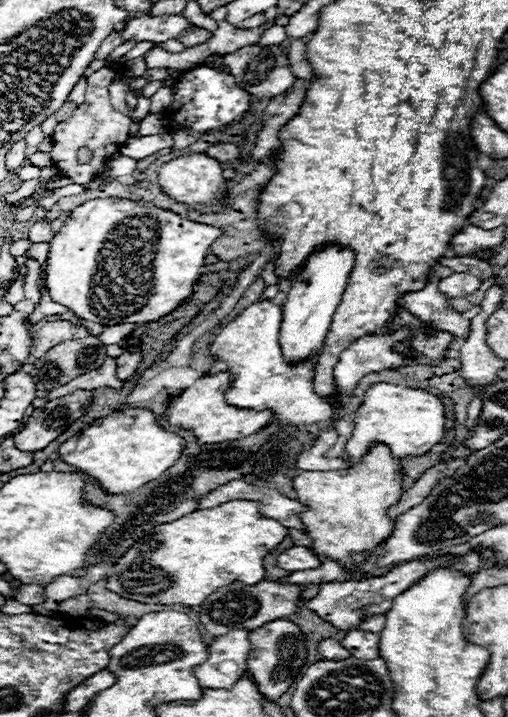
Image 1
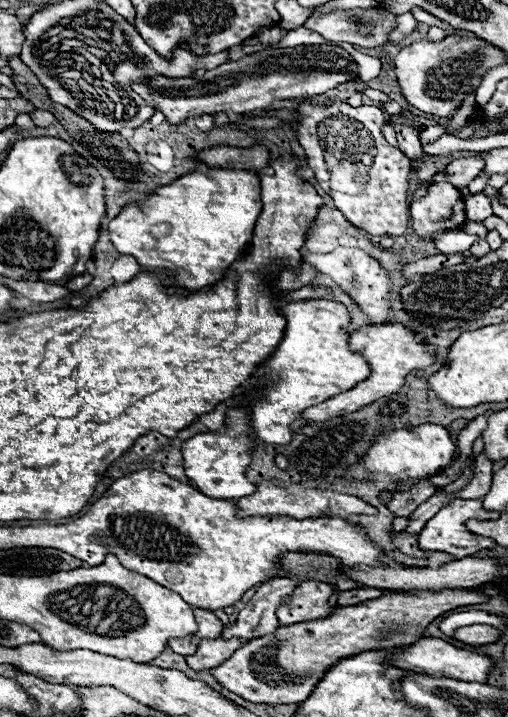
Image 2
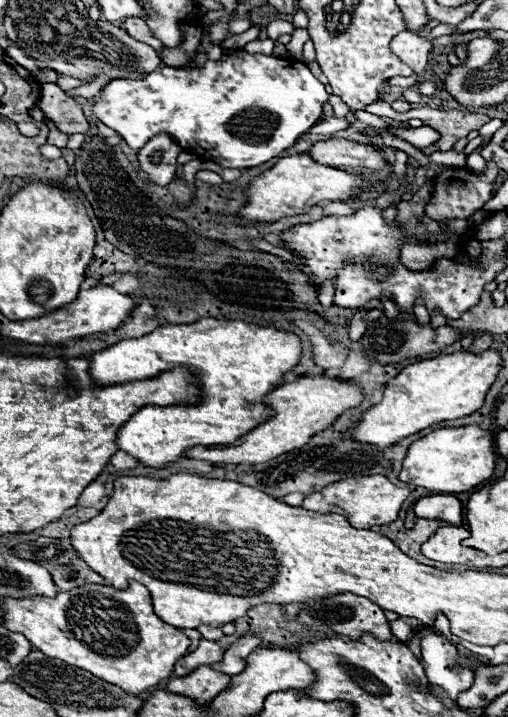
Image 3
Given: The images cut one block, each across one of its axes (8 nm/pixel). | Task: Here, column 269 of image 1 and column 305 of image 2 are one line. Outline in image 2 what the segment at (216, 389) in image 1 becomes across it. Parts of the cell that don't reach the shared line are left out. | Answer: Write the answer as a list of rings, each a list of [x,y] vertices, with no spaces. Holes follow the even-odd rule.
[[[402,324],[364,326],[364,328],[350,334],[350,350],[358,352],[370,364],[370,376],[364,382],[350,388],[348,392],[342,392],[326,402],[314,406],[314,408],[308,408],[306,412],[302,412],[300,418],[304,424],[316,424],[316,422],[326,422],[326,420],[336,418],[336,416],[346,416],[346,414],[352,414],[356,410],[362,410],[364,406],[368,406],[384,396],[398,394],[402,384],[404,384],[404,378],[412,370],[422,370],[434,362],[434,354],[430,352],[428,344],[414,340],[414,334]]]

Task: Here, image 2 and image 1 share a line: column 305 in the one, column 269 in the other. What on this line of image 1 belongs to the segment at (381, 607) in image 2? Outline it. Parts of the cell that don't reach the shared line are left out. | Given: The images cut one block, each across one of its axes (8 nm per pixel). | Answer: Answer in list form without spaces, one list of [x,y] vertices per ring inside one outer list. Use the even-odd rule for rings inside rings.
[[[272,620],[250,632],[250,654],[246,660],[246,674],[258,686],[266,700],[278,700],[296,680],[306,662],[306,646],[300,628],[290,620]]]

